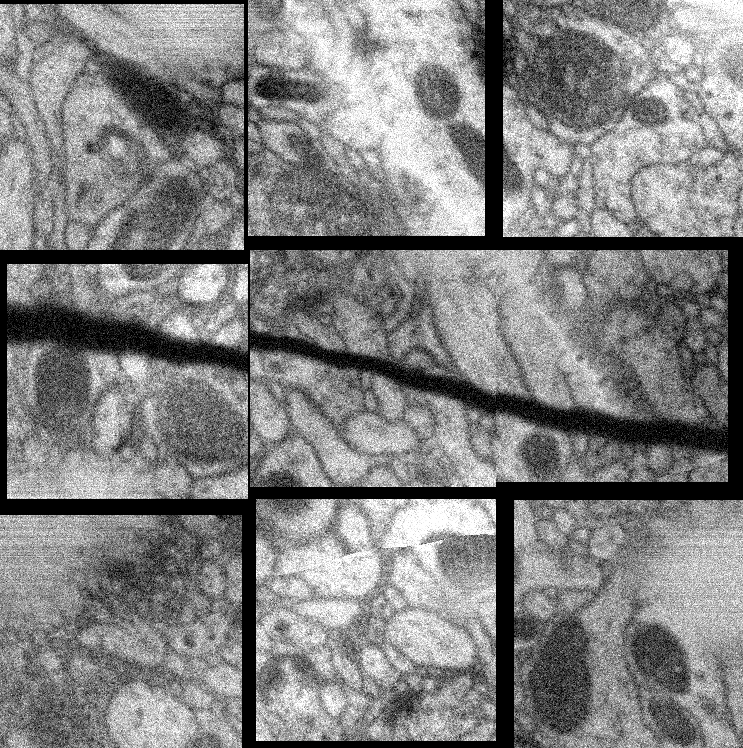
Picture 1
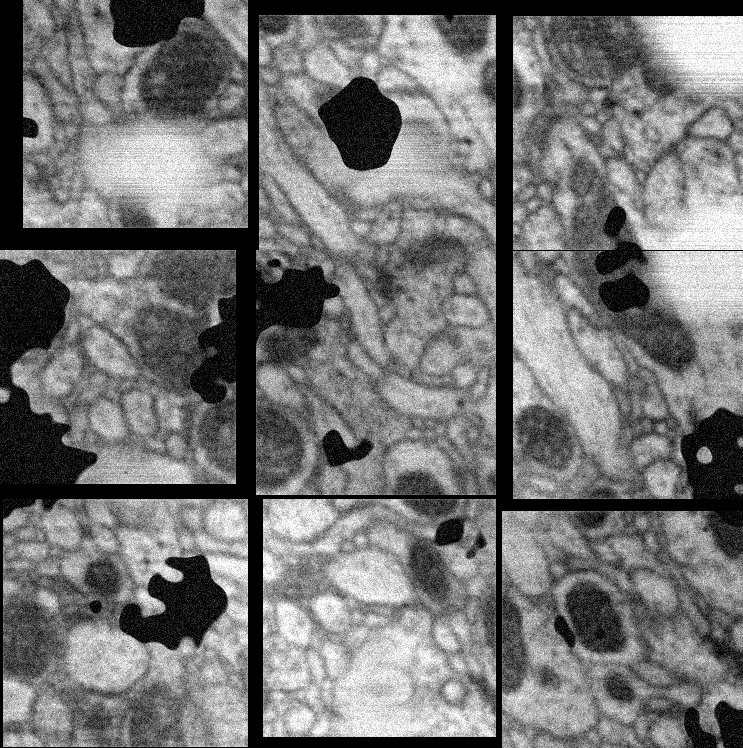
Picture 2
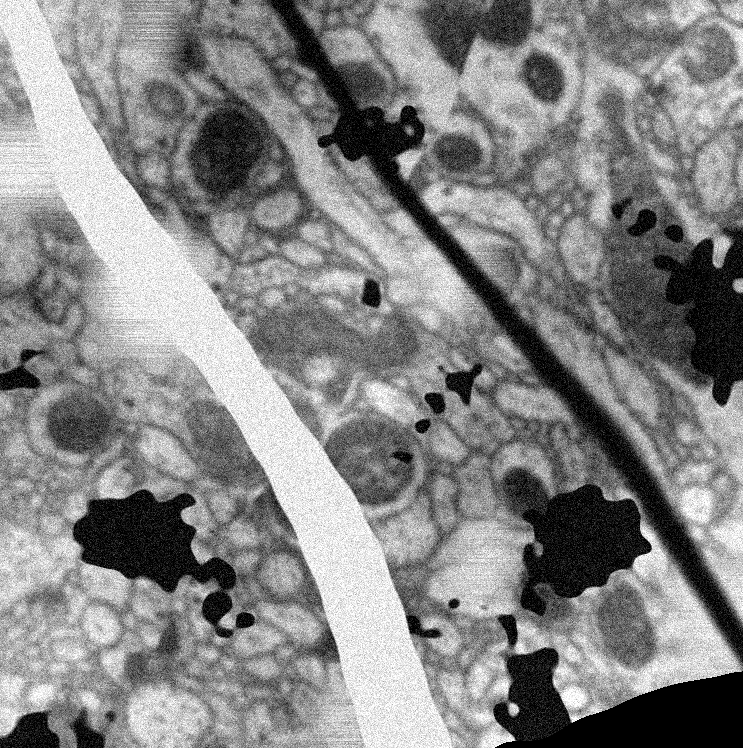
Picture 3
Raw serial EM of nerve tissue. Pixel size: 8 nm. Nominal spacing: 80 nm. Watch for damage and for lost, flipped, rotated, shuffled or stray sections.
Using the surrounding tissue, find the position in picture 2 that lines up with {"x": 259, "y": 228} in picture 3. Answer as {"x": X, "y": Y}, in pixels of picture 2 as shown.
{"x": 216, "y": 151}

